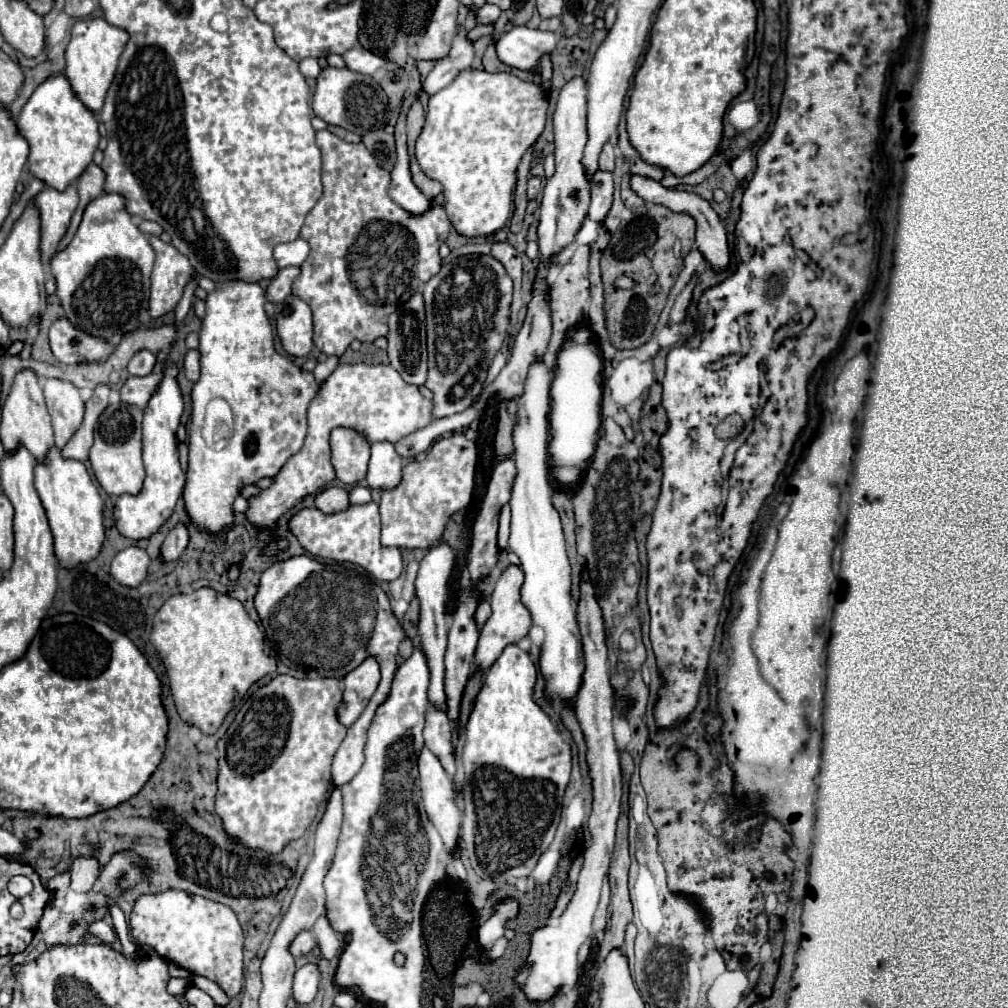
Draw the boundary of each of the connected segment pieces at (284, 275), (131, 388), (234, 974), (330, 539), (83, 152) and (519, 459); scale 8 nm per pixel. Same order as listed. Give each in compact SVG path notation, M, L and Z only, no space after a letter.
M285 267L281 269L265 289L265 311L269 317L273 317L275 305L283 303L283 299L291 293L293 279L299 275L299 267Z
M159 353L155 371L153 371L151 375L145 375L145 377L129 377L129 379L125 381L125 385L121 387L121 391L119 391L121 401L123 401L123 403L129 403L129 405L145 407L147 401L151 399L155 387L157 387L159 381L161 381L161 371L163 371L165 361L167 361L167 355L165 355L165 353Z
M165 891L141 895L129 919L131 937L137 945L149 945L161 959L203 975L217 983L229 997L235 997L243 985L243 931L235 913L221 903L187 895L185 891Z
M371 501L365 505L349 505L341 513L325 515L319 509L301 509L289 523L291 533L299 539L299 543L315 557L335 559L335 561L351 561L363 569L367 569L379 581L393 581L403 571L403 559L399 549L383 547L379 543L381 523L379 523L379 506Z
M63 73L51 75L41 85L37 85L33 95L21 109L17 125L19 133L27 139L31 147L27 161L29 173L57 191L65 191L65 187L73 183L93 161L93 153L99 143L99 121L95 113L87 109L83 101L75 95L69 79Z
M533 361L527 373L525 381L525 391L517 399L517 423L513 425L513 459L517 465L517 475L511 491L511 533L509 533L509 551L513 551L519 561L521 569L525 573L525 581L521 587L521 601L529 609L533 625L543 627L545 639L541 645L541 655L539 655L539 673L545 679L545 699L547 701L559 701L563 707L573 707L575 705L575 695L579 693L581 687L581 675L585 671L585 659L583 659L583 647L581 647L581 631L577 625L575 609L571 607L571 567L569 559L565 553L565 539L563 539L563 529L561 529L561 519L559 513L553 507L553 489L551 489L551 479L549 479L549 453L547 453L547 443L549 443L549 385L553 381L553 369L547 367L543 361Z

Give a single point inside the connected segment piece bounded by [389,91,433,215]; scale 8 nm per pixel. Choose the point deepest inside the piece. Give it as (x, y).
(402, 190)

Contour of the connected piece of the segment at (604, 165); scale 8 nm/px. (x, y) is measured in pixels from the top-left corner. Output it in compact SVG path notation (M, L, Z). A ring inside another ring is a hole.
M607 141L599 157L599 169L613 173L613 167L615 167L615 151L613 151L613 143Z

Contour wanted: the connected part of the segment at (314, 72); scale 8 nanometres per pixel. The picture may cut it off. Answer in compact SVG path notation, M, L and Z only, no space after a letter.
M303 59L301 63L299 63L299 69L301 69L301 73L305 75L305 77L317 77L319 73L321 73L321 67L319 67L319 63L317 63L317 59Z

